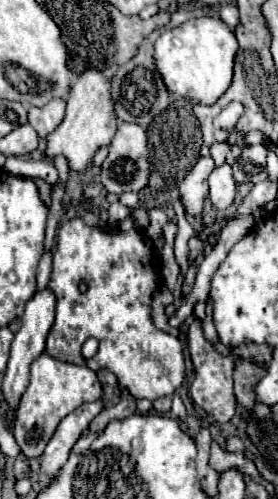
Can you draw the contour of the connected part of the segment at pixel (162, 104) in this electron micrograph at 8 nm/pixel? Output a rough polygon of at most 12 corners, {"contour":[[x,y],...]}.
{"contour":[[150,34],[118,66],[112,94],[118,120],[148,128],[172,104],[154,62]]}

